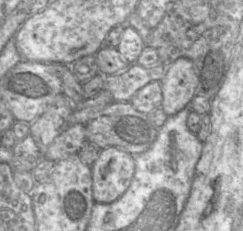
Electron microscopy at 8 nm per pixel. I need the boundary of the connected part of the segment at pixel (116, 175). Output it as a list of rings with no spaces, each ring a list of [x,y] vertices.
[[[110,146],[101,149],[90,168],[95,202],[112,203],[130,186],[135,173],[135,159],[129,152]]]

